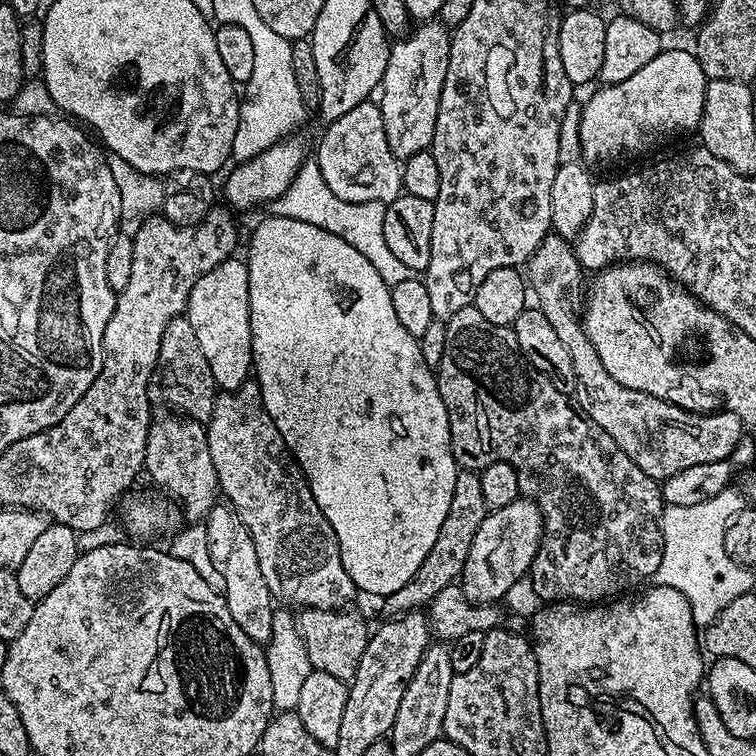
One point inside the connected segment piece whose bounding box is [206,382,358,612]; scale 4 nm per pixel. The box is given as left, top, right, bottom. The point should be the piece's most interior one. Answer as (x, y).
(297, 548)

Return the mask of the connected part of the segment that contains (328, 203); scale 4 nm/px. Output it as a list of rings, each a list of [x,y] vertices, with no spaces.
[[[306,162],[298,170],[294,182],[279,196],[272,201],[270,212],[273,216],[285,216],[294,218],[298,222],[310,222],[310,226],[318,226],[330,234],[338,234],[342,242],[350,242],[358,254],[366,254],[378,270],[378,275],[382,277],[382,282],[389,286],[398,282],[406,282],[413,279],[414,273],[402,262],[398,262],[396,255],[390,251],[390,246],[386,246],[386,234],[382,234],[382,222],[384,221],[385,204],[382,202],[346,202],[326,186],[322,178],[322,170],[314,162]]]

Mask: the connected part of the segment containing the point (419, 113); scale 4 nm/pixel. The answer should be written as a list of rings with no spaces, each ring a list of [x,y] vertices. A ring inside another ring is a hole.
[[[440,22],[417,23],[407,36],[391,45],[386,74],[380,79],[378,103],[382,126],[386,126],[386,142],[390,142],[392,155],[401,162],[431,149],[451,45],[449,29]]]

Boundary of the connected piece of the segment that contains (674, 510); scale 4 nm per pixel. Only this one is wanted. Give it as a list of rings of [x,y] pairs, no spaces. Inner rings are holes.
[[[732,491],[714,494],[714,498],[706,498],[706,502],[698,502],[695,506],[670,504],[660,513],[662,560],[658,562],[655,583],[681,592],[686,602],[690,602],[692,617],[700,626],[712,624],[734,598],[753,591],[753,569],[735,564],[726,554],[724,545],[729,524],[746,507],[745,497]]]

